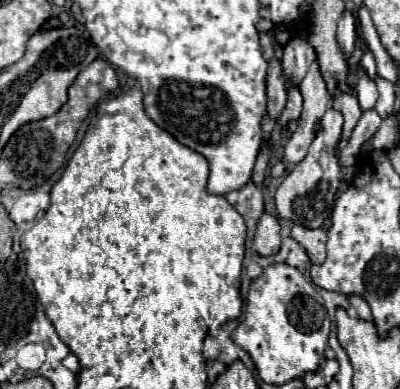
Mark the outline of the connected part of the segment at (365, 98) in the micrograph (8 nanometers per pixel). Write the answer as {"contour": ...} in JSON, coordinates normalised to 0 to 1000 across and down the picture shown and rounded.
{"contour":[[[895,167],[895,219],[890,219],[890,244],[895,244],[895,260],[900,260],[900,275],[915,285],[915,280],[930,280],[940,254],[945,254],[945,234],[940,234],[940,213],[915,193],[910,172]]]}

